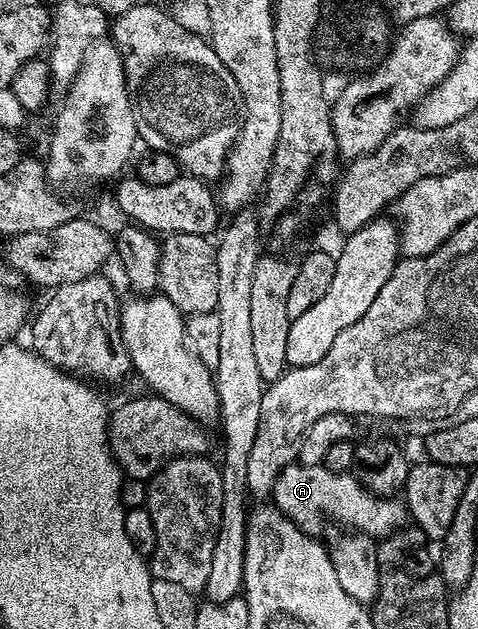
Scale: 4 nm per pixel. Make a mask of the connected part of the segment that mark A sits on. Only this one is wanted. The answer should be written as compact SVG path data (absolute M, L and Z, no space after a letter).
M294 463L283 467L273 484L271 501L286 517L310 535L320 534L321 513L338 517L343 524L354 525L352 528L358 534L374 539L384 538L398 527L404 526L407 521L407 510L400 500L370 495L352 472L333 473L324 464Z

